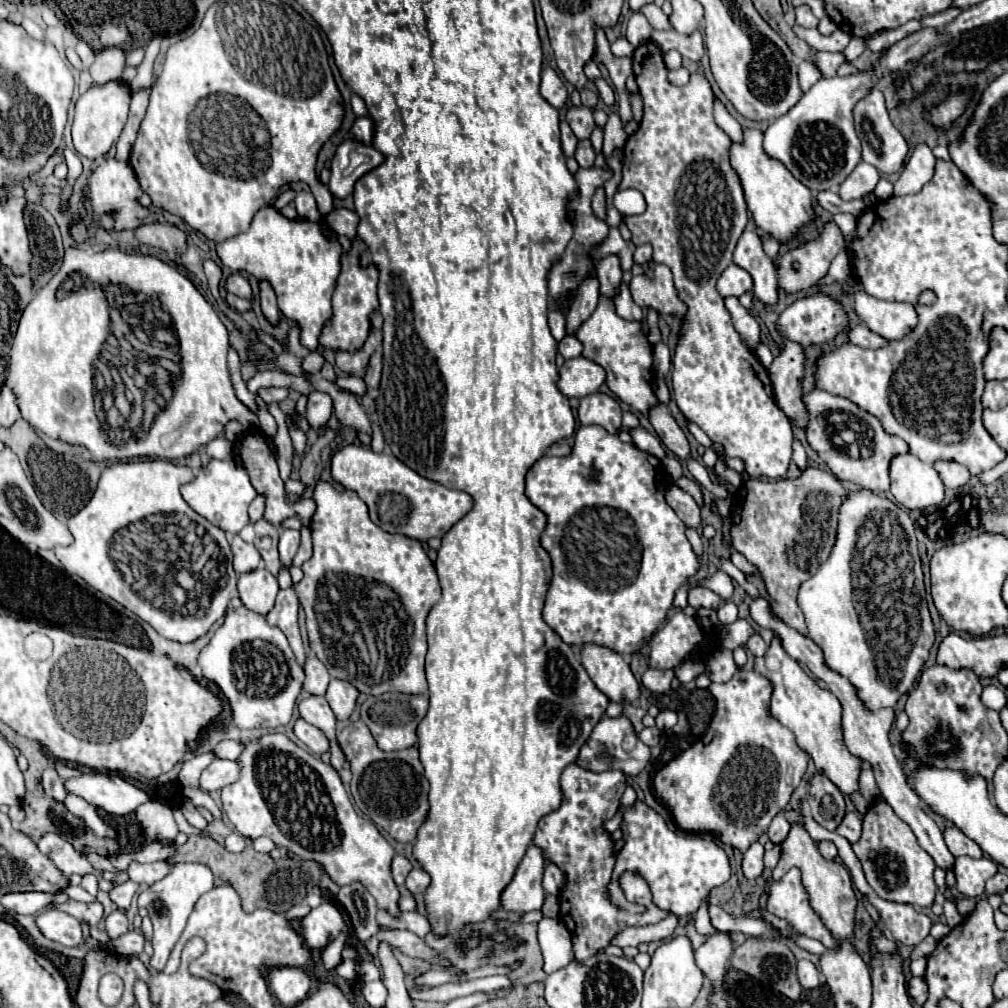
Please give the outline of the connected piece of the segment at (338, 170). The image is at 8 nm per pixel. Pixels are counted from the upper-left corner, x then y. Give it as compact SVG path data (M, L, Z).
M353 139L341 143L331 161L329 191L337 199L349 197L355 181L367 171L375 169L379 163L383 163L383 155L375 151L375 147L365 147Z

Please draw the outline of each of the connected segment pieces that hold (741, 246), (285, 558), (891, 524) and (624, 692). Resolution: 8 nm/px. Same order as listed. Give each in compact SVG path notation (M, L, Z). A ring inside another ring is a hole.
M745 229L737 241L733 263L743 267L753 277L753 295L765 305L777 305L779 285L773 259L765 255L757 231Z
M287 529L281 535L281 539L279 539L279 555L281 555L281 563L283 565L289 565L291 563L293 555L299 549L299 541L301 541L301 535L295 529Z
M869 489L849 491L839 507L831 555L817 569L817 573L799 587L797 605L805 615L809 637L825 653L827 667L847 677L857 687L859 697L867 703L867 707L893 707L899 697L913 687L935 641L933 621L925 601L915 527L909 515L887 497L881 497ZM879 563L883 563L881 571L875 569Z
M587 643L579 649L581 663L593 683L615 703L631 703L639 695L639 683L635 681L629 663L617 651Z

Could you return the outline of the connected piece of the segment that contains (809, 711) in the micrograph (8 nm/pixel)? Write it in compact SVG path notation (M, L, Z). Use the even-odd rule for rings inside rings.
M774 635L769 651L755 661L755 673L769 679L771 687L779 693L771 695L771 717L775 717L781 725L791 729L797 737L799 747L803 747L813 759L819 773L827 775L843 795L851 795L857 791L857 779L861 773L861 761L855 759L847 747L843 747L843 733L839 727L841 719L841 703L831 695L831 691L821 689L813 677L809 677L801 665L791 659L781 645L781 639ZM769 659L773 663L769 665Z

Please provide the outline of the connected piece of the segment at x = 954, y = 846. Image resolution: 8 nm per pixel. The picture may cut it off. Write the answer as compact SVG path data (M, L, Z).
M947 827L943 831L943 837L945 837L945 843L947 843L949 851L955 857L961 857L961 855L969 855L969 857L975 857L975 859L983 857L981 847L975 841L967 839L967 835L963 835L957 827Z

